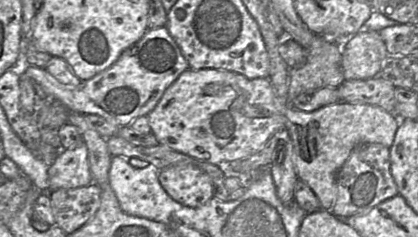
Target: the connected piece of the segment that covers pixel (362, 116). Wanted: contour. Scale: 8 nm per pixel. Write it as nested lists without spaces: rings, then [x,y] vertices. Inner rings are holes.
[[[336,102],[312,112],[304,112],[289,106],[288,103],[287,130],[293,145],[293,164],[298,179],[312,189],[323,210],[331,210],[336,200],[336,175],[351,152],[357,146],[368,143],[377,143],[390,148],[398,126],[399,117],[374,105]]]

